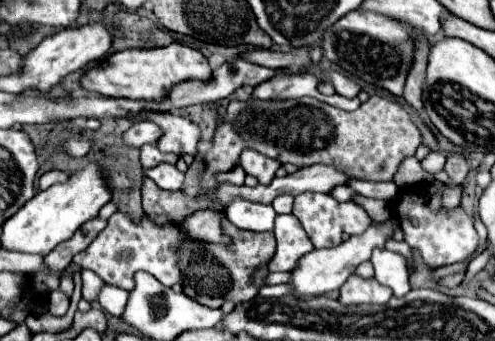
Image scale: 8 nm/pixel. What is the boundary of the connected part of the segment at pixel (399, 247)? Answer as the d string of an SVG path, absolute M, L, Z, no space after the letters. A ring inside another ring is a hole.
M389 239L389 241L385 243L385 249L389 249L389 251L395 251L395 253L401 253L403 257L411 259L411 251L409 251L409 245L407 245L405 241L397 241L397 239Z

